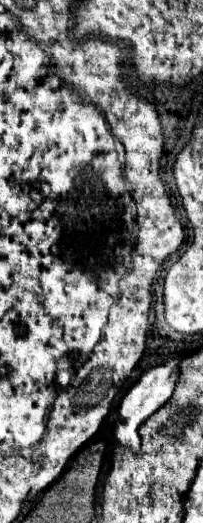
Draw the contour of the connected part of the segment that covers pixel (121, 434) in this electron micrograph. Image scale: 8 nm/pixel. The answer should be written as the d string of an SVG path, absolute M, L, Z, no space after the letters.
M170 358L168 362L164 362L162 366L156 366L152 370L148 370L132 388L130 392L122 398L120 402L120 408L118 408L118 422L114 426L114 440L116 444L132 450L132 452L138 452L138 446L140 446L140 438L138 438L138 428L140 424L150 418L150 414L154 414L154 410L158 410L160 406L164 406L164 402L168 402L174 386L176 386L176 380L178 380L178 364L180 364L180 358Z

